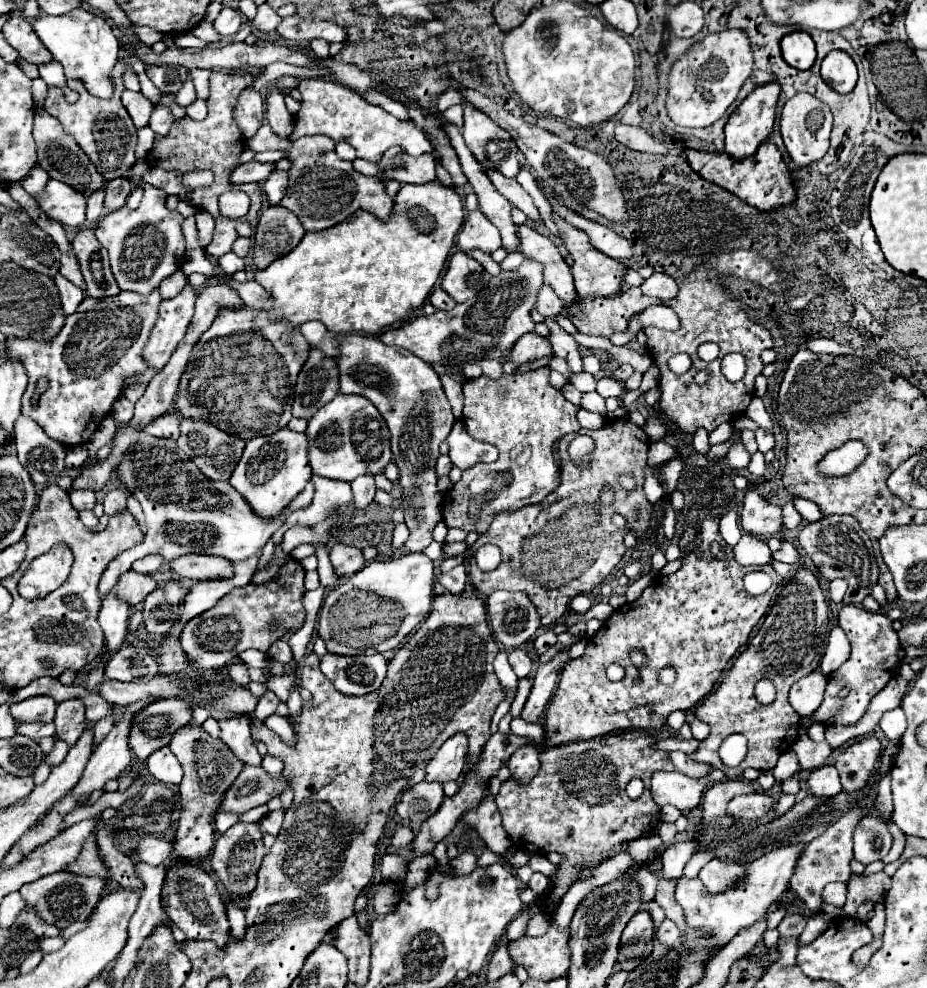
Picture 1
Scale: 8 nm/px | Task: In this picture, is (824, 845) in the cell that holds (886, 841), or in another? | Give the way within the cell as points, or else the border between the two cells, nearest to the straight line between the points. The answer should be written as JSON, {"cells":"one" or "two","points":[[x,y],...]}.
{"cells":"two","points":[[854,859],[854,829],[856,828],[858,821],[861,818],[863,818],[865,813]]}

